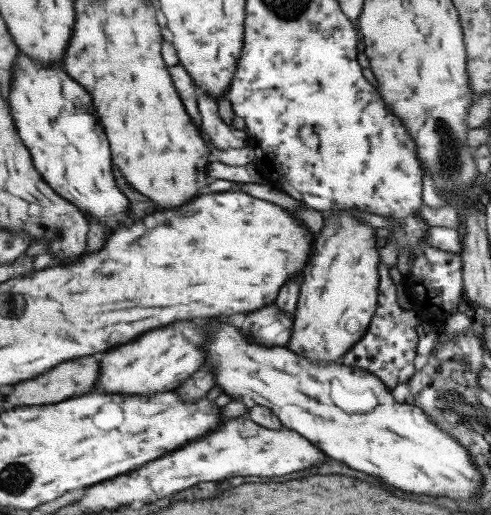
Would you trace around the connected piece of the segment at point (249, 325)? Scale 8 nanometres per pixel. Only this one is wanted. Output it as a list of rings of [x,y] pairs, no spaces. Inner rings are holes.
[[[266,305],[250,315],[245,315],[240,331],[254,343],[264,347],[287,347],[290,345],[294,320],[282,313],[278,305]]]

